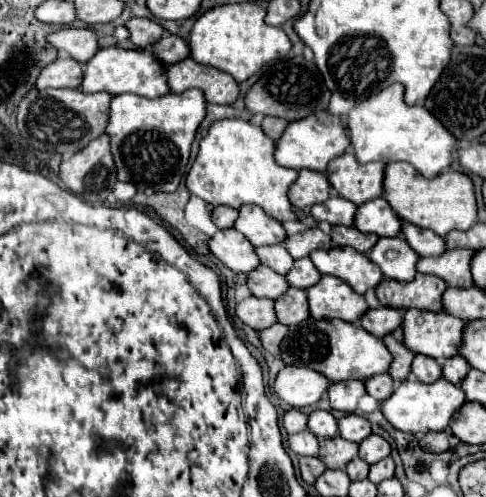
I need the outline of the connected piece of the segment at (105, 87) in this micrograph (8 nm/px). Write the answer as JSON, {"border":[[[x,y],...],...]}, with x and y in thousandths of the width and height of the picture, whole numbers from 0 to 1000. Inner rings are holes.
{"border":[[[222,95],[222,99],[202,99],[198,111],[177,123],[173,131],[173,159],[165,179],[173,187],[202,187],[218,183],[226,191],[251,191],[251,187],[280,187],[305,199],[333,195],[346,187],[342,171],[342,147],[329,123],[313,115],[313,107],[284,103],[284,99],[247,99],[247,95]]]}

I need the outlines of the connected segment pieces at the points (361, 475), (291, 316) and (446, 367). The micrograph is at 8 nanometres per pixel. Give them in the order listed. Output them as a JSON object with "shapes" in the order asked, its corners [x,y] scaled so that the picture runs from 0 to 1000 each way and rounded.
{"shapes":[[[[724,924],[716,936],[712,936],[712,952],[716,952],[716,960],[724,964],[724,968],[741,968],[741,964],[753,964],[757,960],[757,936],[753,936],[753,928],[745,928],[745,924]]],[[[597,577],[580,598],[572,598],[564,606],[564,622],[568,622],[568,642],[580,654],[609,654],[638,638],[630,614],[630,586],[609,577]]],[[[934,714],[909,730],[909,759],[918,767],[942,775],[951,767],[951,759],[959,759],[963,742],[967,742],[967,734],[959,734],[959,722],[951,722],[947,714]]]]}

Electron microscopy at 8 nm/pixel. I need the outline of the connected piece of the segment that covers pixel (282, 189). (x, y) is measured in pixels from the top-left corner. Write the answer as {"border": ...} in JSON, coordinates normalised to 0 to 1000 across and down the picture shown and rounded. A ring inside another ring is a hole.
{"border":[[[498,239],[444,243],[412,284],[412,304],[383,356],[383,376],[395,392],[407,392],[432,412],[469,412],[494,421],[494,412],[519,408],[539,416],[556,437],[572,445],[609,445],[593,404],[593,380],[613,348],[576,336],[564,324],[564,296],[568,288],[539,272],[531,252]]]}

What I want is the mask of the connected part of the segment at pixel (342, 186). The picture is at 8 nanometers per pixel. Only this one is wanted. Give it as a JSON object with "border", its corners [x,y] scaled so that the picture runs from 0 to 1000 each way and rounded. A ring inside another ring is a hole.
{"border":[[[708,308],[675,328],[671,352],[704,400],[745,412],[786,392],[786,332],[782,324],[741,332],[724,308]]]}

